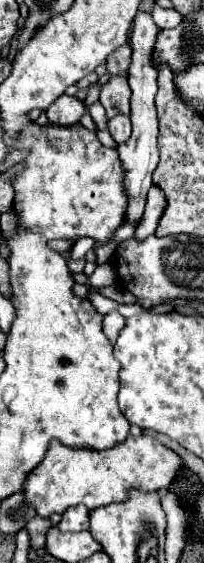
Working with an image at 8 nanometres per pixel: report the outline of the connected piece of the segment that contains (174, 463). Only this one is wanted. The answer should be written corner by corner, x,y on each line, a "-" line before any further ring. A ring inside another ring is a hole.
151,434
127,436
125,442
109,450
83,450
61,446
61,442
51,442
45,458
29,472
23,484
25,502
31,504
41,518
51,514
63,514
67,508
83,504
89,510
121,502
127,492
137,486
139,490
165,490
175,478
183,460
169,448
165,448

